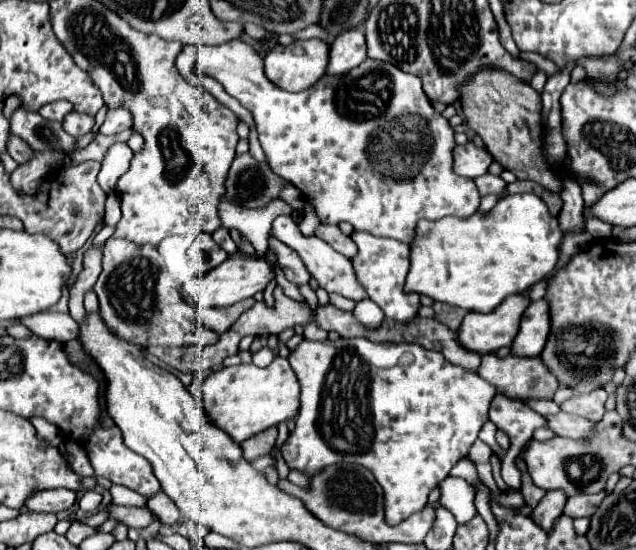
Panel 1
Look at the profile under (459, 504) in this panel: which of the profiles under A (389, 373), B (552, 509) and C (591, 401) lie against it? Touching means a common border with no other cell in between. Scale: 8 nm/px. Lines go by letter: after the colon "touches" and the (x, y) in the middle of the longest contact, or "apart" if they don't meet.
A: touches (442, 479)
B: apart
C: apart

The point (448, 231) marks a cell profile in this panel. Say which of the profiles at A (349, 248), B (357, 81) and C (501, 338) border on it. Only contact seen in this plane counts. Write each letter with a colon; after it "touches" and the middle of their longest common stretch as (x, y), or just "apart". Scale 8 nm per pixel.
A: apart
B: touches (437, 219)
C: touches (509, 296)

